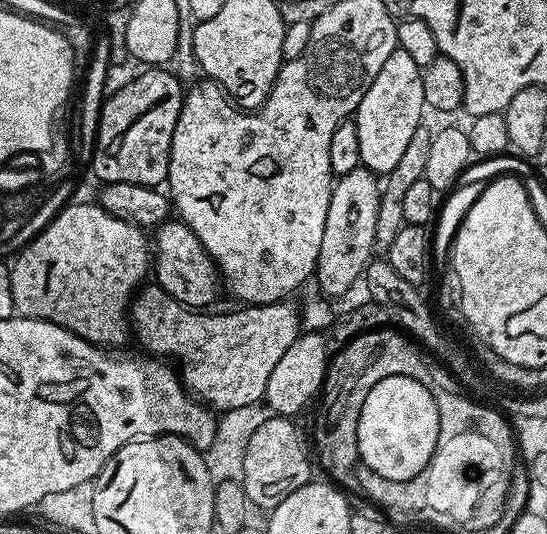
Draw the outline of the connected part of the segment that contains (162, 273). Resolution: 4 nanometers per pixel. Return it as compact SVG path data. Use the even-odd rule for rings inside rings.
M169 220L155 227L150 249L154 255L155 285L174 296L174 300L189 308L208 308L219 296L220 290L222 294L219 265L210 256L210 252L206 252L202 240L198 240L198 236L194 236L194 232L184 222Z

